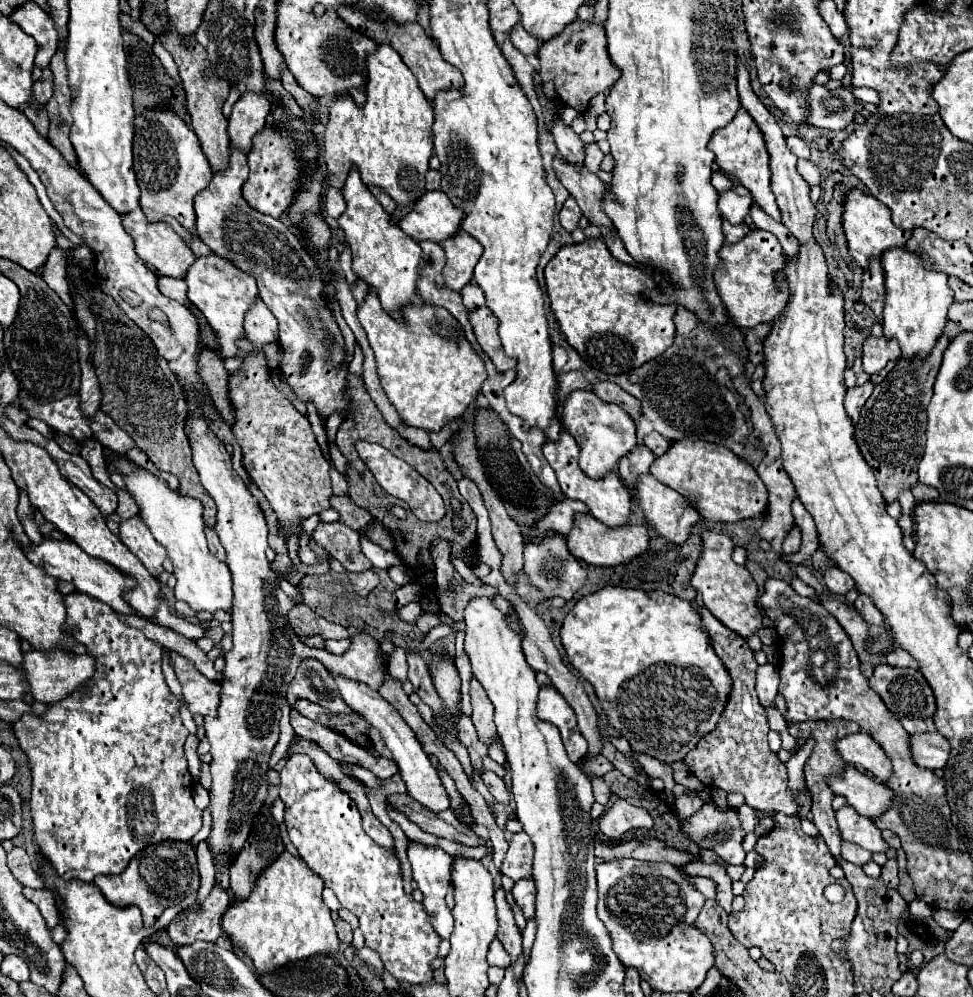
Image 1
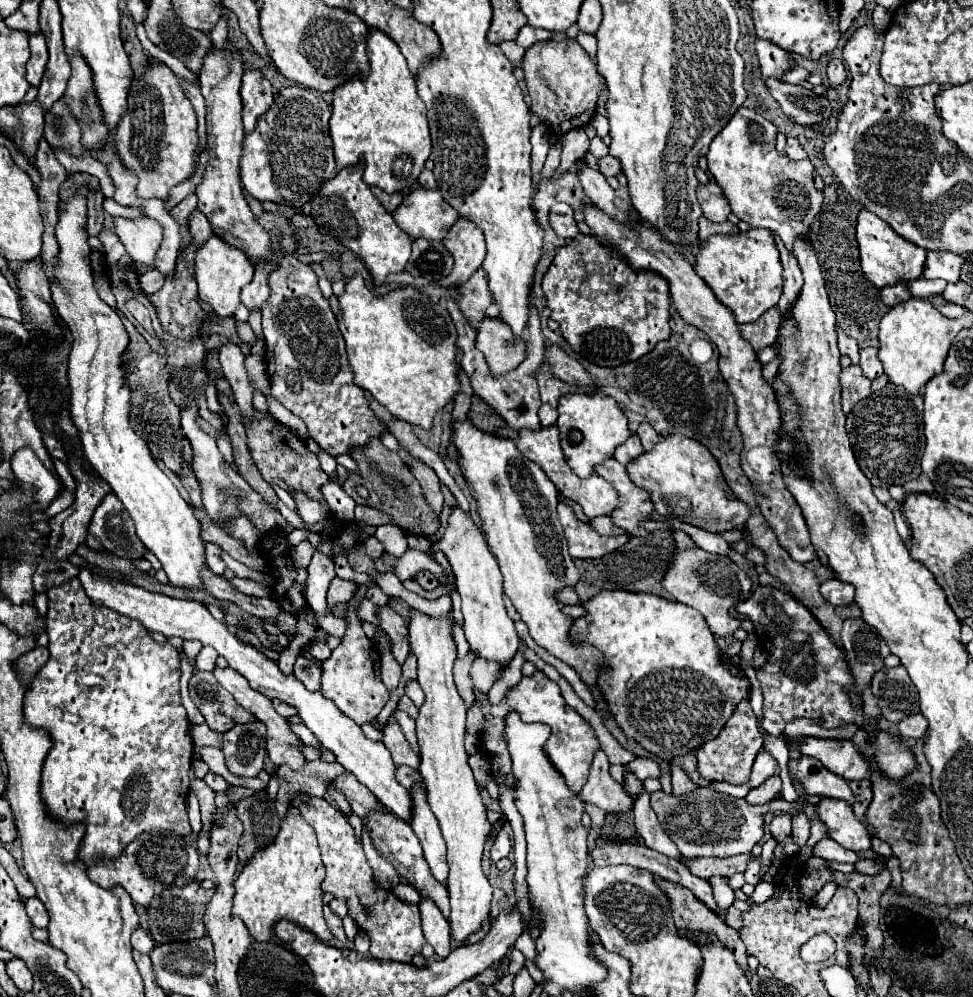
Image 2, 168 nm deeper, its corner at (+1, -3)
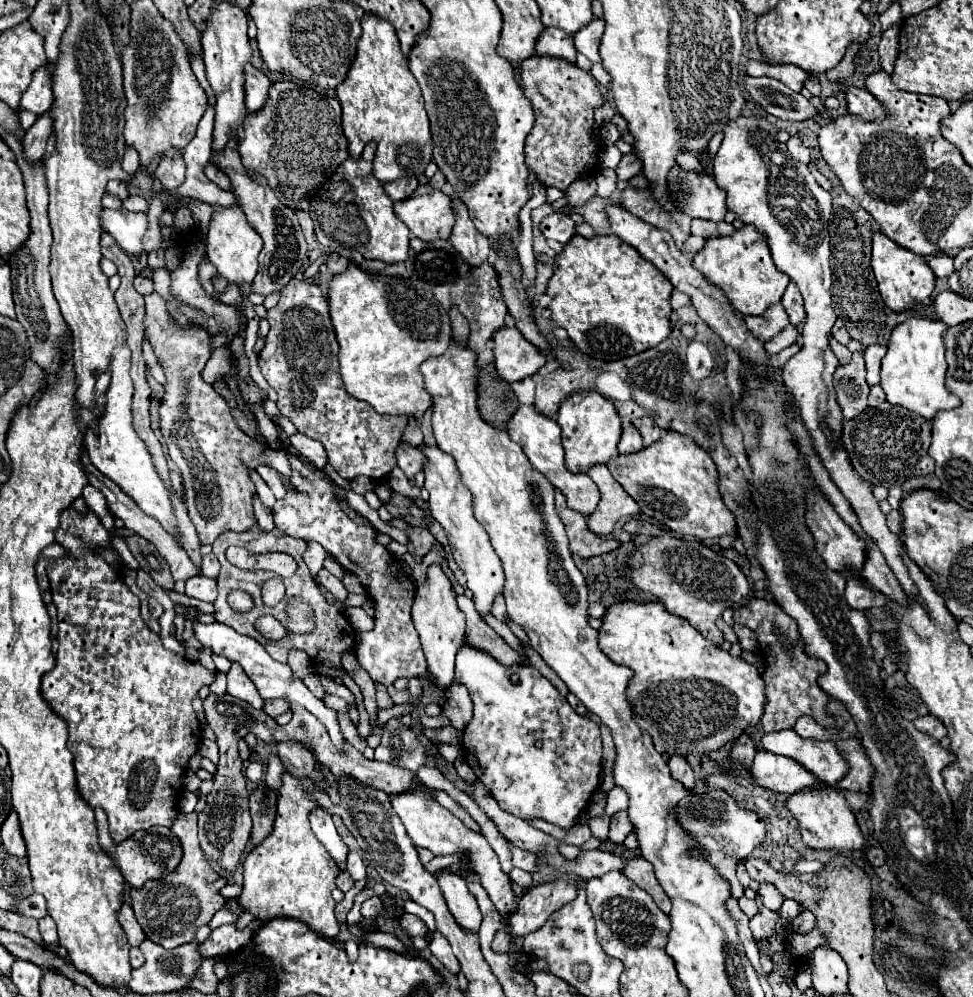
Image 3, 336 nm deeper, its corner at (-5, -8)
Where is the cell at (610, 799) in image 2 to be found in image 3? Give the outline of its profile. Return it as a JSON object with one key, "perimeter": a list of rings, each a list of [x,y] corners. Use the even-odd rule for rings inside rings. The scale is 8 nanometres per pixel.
{"perimeter":[[[617,812],[615,816],[611,816],[611,826],[609,826],[609,840],[613,840],[615,844],[621,844],[627,834],[633,830],[633,824],[629,824],[629,816],[627,812]]]}

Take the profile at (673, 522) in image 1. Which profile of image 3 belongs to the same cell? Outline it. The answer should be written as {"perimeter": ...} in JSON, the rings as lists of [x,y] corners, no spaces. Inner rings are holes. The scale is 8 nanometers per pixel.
{"perimeter":[[[597,464],[589,468],[587,474],[595,480],[595,484],[601,490],[601,502],[597,506],[597,512],[593,512],[593,516],[589,516],[587,520],[587,526],[591,532],[611,534],[619,518],[641,512],[639,504],[621,488],[621,484],[617,484],[617,480],[613,480],[605,464]]]}

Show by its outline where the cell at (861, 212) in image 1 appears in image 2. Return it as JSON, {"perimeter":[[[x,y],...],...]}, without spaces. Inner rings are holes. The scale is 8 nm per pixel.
{"perimeter":[[[863,209],[859,213],[857,241],[859,241],[859,251],[861,251],[863,273],[877,289],[883,289],[883,287],[889,287],[895,283],[907,283],[907,281],[921,277],[927,251],[923,251],[921,247],[915,247],[913,243],[895,235],[895,231],[891,231],[891,227],[887,227],[887,223],[883,223],[883,219],[879,219],[877,215],[871,215],[867,209]]]}

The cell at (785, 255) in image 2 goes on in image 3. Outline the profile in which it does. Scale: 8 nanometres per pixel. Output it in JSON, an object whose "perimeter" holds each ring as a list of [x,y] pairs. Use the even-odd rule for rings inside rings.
{"perimeter":[[[789,284],[785,290],[785,296],[781,300],[783,308],[789,314],[789,320],[793,326],[797,326],[799,322],[805,320],[805,308],[803,308],[803,300],[801,300],[801,292],[797,292],[797,284]]]}

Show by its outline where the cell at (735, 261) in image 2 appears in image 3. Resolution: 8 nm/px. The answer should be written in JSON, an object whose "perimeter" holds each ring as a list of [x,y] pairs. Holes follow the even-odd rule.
{"perimeter":[[[745,224],[741,230],[735,230],[731,236],[715,236],[705,242],[705,248],[693,258],[693,266],[707,276],[713,286],[721,288],[733,308],[741,314],[765,314],[765,310],[773,304],[781,302],[789,278],[777,270],[771,260],[769,246],[751,224]]]}

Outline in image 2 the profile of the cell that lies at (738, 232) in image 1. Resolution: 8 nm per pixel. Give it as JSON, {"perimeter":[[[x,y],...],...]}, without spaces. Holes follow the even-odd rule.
{"perimeter":[[[705,217],[699,219],[699,239],[701,239],[701,241],[705,241],[707,237],[711,237],[711,235],[715,235],[715,233],[737,233],[737,231],[739,231],[737,225],[733,225],[733,223],[729,223],[729,221],[713,223],[713,221],[705,219]]]}

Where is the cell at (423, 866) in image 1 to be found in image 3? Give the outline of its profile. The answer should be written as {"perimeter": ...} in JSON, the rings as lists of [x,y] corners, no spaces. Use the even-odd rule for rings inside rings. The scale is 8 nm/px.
{"perimeter":[[[433,932],[433,938],[429,942],[429,950],[433,952],[433,956],[445,964],[445,968],[449,968],[453,974],[457,974],[461,970],[461,966],[457,964],[457,958],[453,956],[451,948],[449,948],[449,942],[445,940],[445,936],[441,936],[441,932]]]}

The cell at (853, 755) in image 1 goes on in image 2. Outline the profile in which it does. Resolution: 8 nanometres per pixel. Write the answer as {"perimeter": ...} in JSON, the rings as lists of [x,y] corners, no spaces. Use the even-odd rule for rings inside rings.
{"perimeter":[[[783,735],[783,739],[789,749],[795,743],[803,755],[819,759],[825,769],[829,769],[831,773],[847,781],[869,777],[869,765],[855,751],[855,745],[851,741],[831,741],[831,739],[817,739],[817,737],[803,737],[795,741],[787,735]]]}

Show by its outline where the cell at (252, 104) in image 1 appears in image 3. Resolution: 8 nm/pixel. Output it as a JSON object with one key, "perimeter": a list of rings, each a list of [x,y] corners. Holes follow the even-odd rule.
{"perimeter":[[[251,64],[245,66],[245,104],[247,112],[259,112],[265,106],[265,100],[269,98],[271,80]]]}

